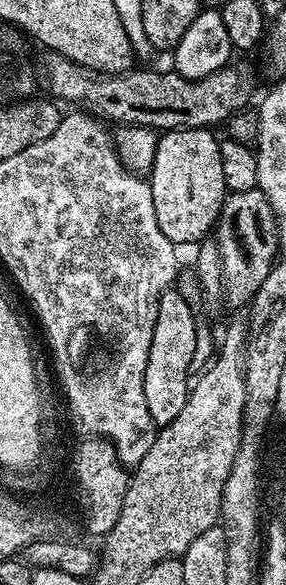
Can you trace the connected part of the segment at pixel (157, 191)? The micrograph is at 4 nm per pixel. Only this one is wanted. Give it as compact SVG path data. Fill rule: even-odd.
M210 128L168 130L159 137L154 149L154 163L148 171L148 181L152 188L152 204L156 204L156 224L160 224L160 232L179 247L189 242L201 243L215 229L222 203L228 195L224 172L220 168L220 142L214 139L214 133Z

